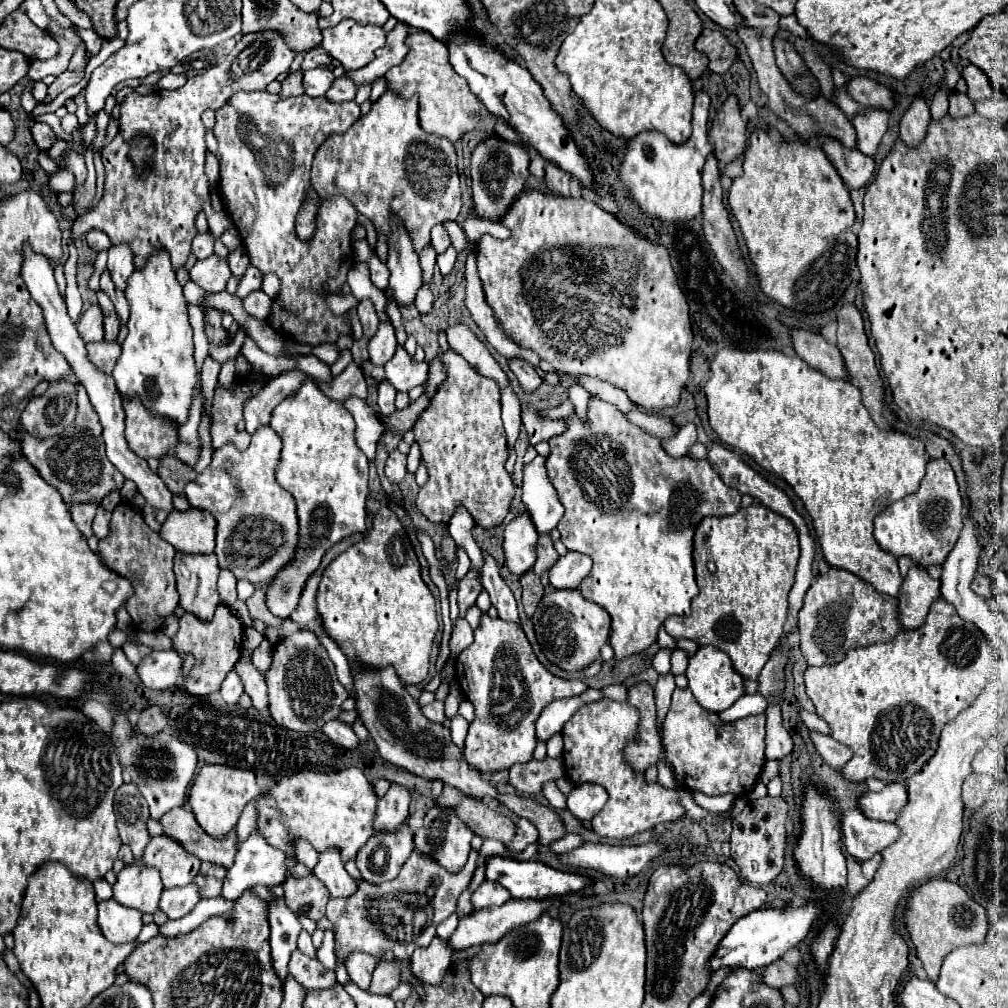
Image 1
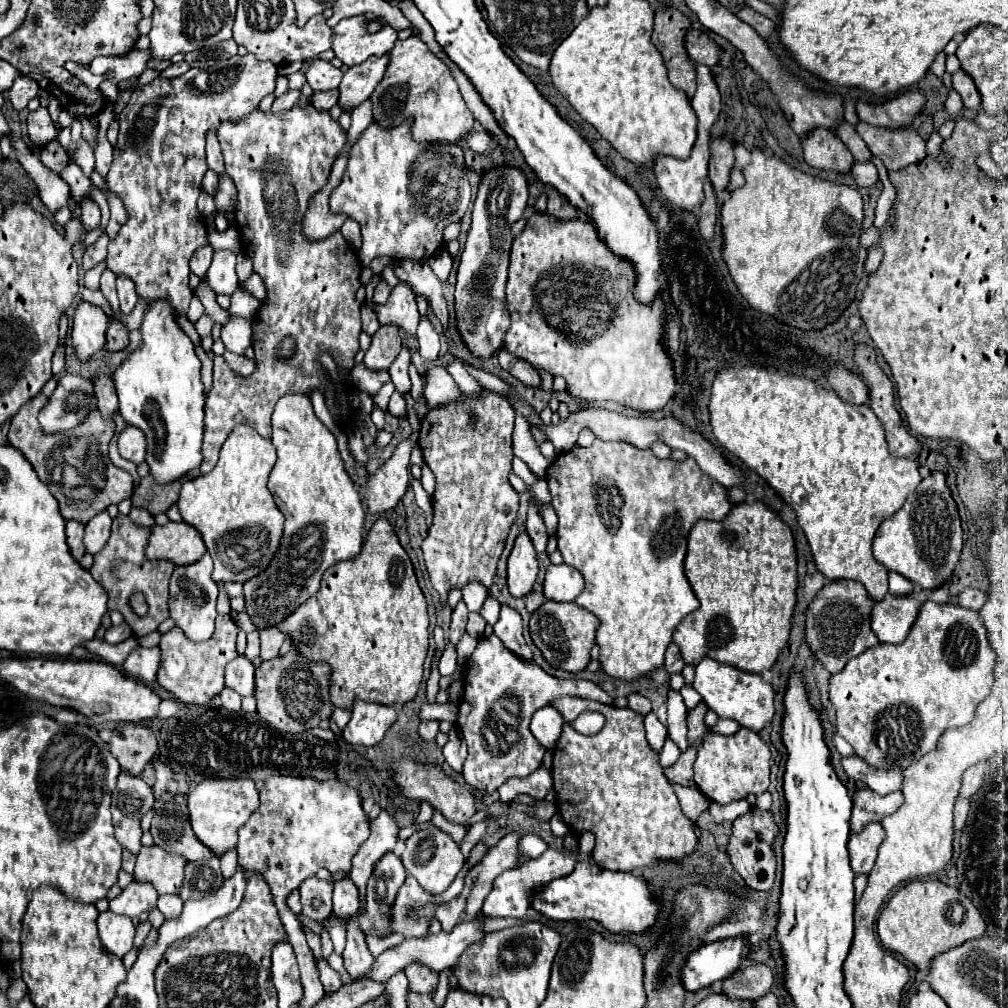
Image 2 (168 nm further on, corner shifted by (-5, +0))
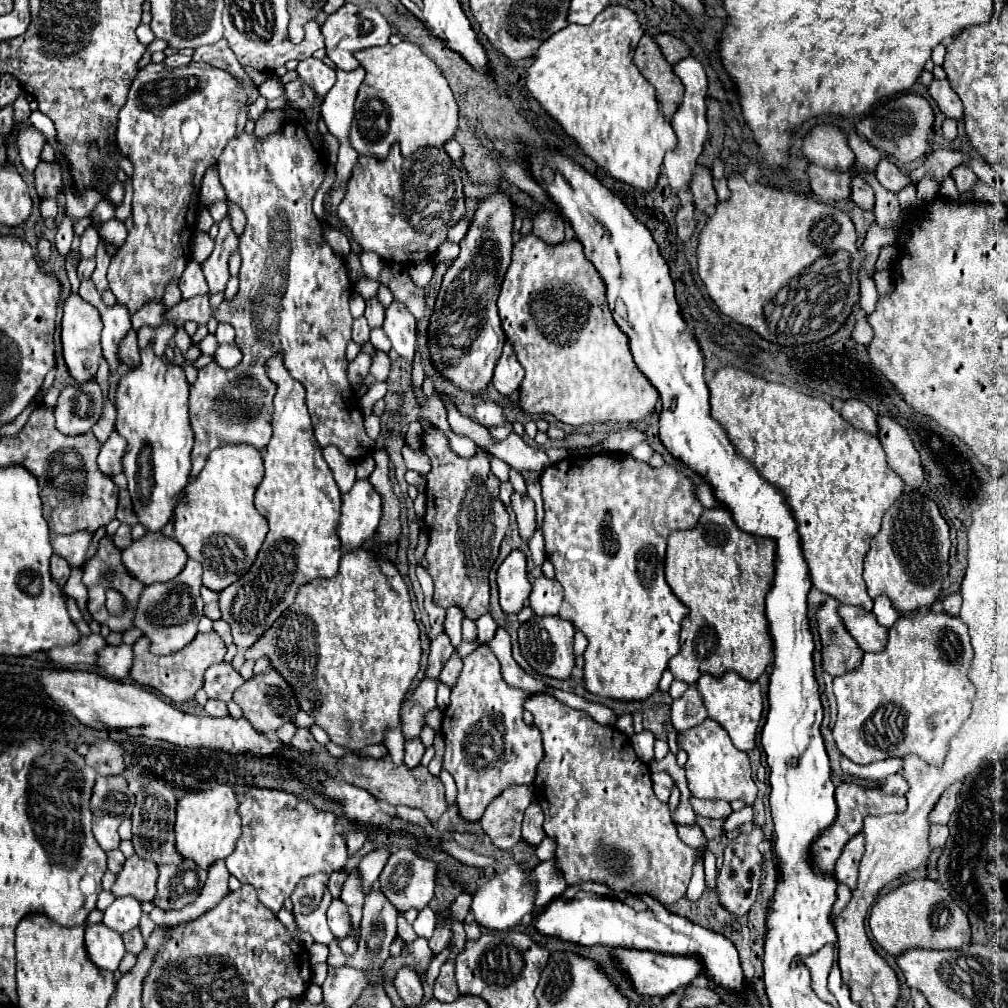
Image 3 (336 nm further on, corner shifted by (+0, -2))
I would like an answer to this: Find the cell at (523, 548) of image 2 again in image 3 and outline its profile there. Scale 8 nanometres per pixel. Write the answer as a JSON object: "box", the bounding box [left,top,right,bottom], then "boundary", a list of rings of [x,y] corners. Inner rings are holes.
{"box":[497,549,531,615],"boundary":[[[515,549],[509,557],[501,563],[497,571],[497,585],[499,585],[499,605],[505,615],[519,613],[531,593],[531,583],[527,579],[527,559],[525,555]]]}

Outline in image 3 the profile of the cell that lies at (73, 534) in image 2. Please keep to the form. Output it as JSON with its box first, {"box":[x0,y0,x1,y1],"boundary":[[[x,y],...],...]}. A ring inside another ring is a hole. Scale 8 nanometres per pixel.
{"box":[49,555,71,585],"boundary":[[[53,555],[51,557],[51,567],[49,567],[49,571],[51,571],[51,577],[53,579],[57,579],[57,585],[65,585],[65,581],[67,581],[67,577],[69,577],[69,571],[71,571],[71,567],[67,565],[67,561],[65,559],[61,559],[61,557],[57,557],[57,555]]]}

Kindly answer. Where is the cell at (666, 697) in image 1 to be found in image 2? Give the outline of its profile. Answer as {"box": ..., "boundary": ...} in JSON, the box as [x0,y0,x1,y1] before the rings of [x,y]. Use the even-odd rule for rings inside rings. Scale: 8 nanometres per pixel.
{"box":[672,783,710,821],"boundary":[[[672,783],[672,787],[674,787],[674,793],[680,799],[684,815],[690,817],[692,821],[696,821],[698,815],[708,809],[710,799],[706,799],[706,795],[702,795],[702,791],[698,791],[698,789],[686,789],[686,787],[678,785],[678,783]]]}

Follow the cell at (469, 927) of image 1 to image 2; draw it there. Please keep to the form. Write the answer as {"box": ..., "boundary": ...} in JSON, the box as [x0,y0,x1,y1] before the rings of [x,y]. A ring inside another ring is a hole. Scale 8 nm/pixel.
{"box":[370,915,486,981],"boundary":[[[478,915],[478,917],[472,919],[472,921],[466,921],[466,923],[462,921],[462,923],[458,923],[458,927],[454,927],[454,929],[450,931],[450,935],[448,935],[446,931],[442,931],[442,933],[438,933],[438,935],[428,935],[428,937],[424,937],[424,939],[406,939],[404,943],[396,945],[396,947],[392,947],[392,949],[386,949],[382,955],[376,957],[376,963],[374,963],[372,971],[370,971],[370,977],[376,979],[376,981],[388,981],[394,973],[402,971],[402,969],[404,969],[406,965],[410,965],[412,961],[420,961],[420,963],[428,965],[432,971],[440,973],[440,971],[446,969],[446,967],[454,967],[456,961],[460,959],[460,955],[466,951],[466,947],[468,947],[470,943],[476,943],[476,941],[484,939],[484,935],[486,935],[486,933],[484,933],[484,915]]]}

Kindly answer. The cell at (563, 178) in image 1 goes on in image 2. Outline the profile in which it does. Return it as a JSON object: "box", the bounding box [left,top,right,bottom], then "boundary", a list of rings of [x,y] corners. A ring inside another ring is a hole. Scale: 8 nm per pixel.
{"box":[548,187,578,219],"boundary":[[[550,187],[548,215],[554,215],[556,219],[574,219],[574,217],[578,217],[578,211],[574,209],[574,205],[570,205],[570,201],[562,193],[558,193],[554,187]]]}

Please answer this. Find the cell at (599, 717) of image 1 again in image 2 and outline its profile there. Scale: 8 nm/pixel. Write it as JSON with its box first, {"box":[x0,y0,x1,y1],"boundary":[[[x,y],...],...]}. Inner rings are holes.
{"box":[552,697,696,871],"boundary":[[[562,697],[562,699],[556,699],[552,703],[562,715],[564,715],[564,729],[562,729],[562,735],[556,743],[556,749],[554,749],[554,767],[552,767],[552,777],[554,777],[554,791],[556,791],[556,807],[562,815],[562,819],[566,821],[566,825],[570,827],[570,831],[574,835],[578,835],[580,831],[592,831],[596,835],[596,845],[594,845],[594,859],[604,867],[604,869],[612,869],[612,871],[632,871],[636,867],[644,867],[644,865],[650,865],[654,859],[682,859],[684,855],[688,855],[694,847],[696,847],[696,833],[694,833],[694,825],[690,823],[690,819],[686,819],[686,815],[682,815],[682,807],[678,803],[678,797],[676,793],[672,791],[660,763],[658,763],[658,753],[650,747],[648,739],[646,739],[646,731],[644,731],[644,715],[632,711],[630,707],[614,707],[614,705],[604,705],[604,703],[594,703],[590,699],[580,699],[580,697]],[[584,711],[598,711],[606,717],[606,723],[604,727],[596,733],[596,735],[582,735],[578,733],[574,727],[572,727],[572,721],[584,713]]]}

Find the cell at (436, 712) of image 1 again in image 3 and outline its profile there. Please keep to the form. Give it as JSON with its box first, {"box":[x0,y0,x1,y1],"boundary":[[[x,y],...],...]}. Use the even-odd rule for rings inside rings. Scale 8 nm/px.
{"box":[403,739,425,769],"boundary":[[[419,739],[407,741],[407,743],[405,743],[405,759],[403,759],[405,767],[407,767],[407,769],[417,767],[419,761],[421,761],[421,757],[423,757],[423,753],[425,753],[425,747],[421,747],[421,741],[419,741]]]}

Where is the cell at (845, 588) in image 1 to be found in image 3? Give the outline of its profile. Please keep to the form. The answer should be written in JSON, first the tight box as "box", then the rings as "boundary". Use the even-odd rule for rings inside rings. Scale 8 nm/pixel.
{"box":[817,597,863,677],"boundary":[[[831,597],[817,611],[819,637],[823,643],[823,669],[833,677],[859,669],[863,657],[863,651],[841,623],[837,605],[839,601]]]}

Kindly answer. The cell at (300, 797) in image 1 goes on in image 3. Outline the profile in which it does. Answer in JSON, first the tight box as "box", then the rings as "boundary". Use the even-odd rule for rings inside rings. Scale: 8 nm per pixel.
{"box":[225,787,347,913],"boundary":[[[251,787],[239,803],[237,813],[241,815],[243,833],[225,865],[243,885],[253,885],[259,901],[273,913],[283,907],[283,901],[291,897],[303,877],[333,873],[347,863],[347,845],[335,833],[335,815],[321,813],[291,793]]]}

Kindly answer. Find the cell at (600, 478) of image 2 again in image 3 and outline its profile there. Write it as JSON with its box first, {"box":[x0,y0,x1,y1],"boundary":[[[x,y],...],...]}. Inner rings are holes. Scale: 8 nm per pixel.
{"box":[539,453,703,701],"boundary":[[[605,453],[605,455],[591,455],[591,457],[567,457],[551,467],[547,467],[541,475],[539,475],[539,483],[541,483],[541,491],[543,491],[543,507],[545,507],[545,519],[543,519],[543,539],[545,539],[545,555],[547,559],[553,563],[555,567],[555,577],[561,583],[565,595],[563,595],[563,603],[559,609],[559,617],[567,619],[575,625],[575,629],[579,629],[589,645],[583,653],[585,657],[585,689],[593,695],[605,697],[605,699],[615,699],[615,701],[645,701],[649,695],[653,695],[659,687],[661,681],[661,673],[667,669],[667,663],[673,655],[677,655],[679,649],[679,627],[683,617],[687,615],[687,607],[673,595],[673,591],[669,589],[667,581],[665,581],[665,547],[667,547],[667,535],[673,529],[691,529],[701,511],[703,505],[697,501],[695,491],[693,491],[693,483],[675,467],[663,465],[659,469],[649,467],[647,463],[635,461],[629,455],[621,455],[621,453]]]}

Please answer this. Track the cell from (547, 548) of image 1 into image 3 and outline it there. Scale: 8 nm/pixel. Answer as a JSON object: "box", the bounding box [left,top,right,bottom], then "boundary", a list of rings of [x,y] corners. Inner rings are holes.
{"box":[511,493,535,543],"boundary":[[[513,493],[511,495],[511,507],[517,515],[517,525],[519,525],[521,539],[523,539],[523,543],[529,543],[529,539],[535,533],[535,503],[527,495]]]}

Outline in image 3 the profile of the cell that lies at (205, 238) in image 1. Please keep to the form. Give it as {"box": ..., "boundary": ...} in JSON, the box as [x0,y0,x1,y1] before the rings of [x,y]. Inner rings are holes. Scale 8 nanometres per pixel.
{"box":[179,261,207,299],"boundary":[[[189,261],[189,265],[185,267],[185,273],[179,279],[179,289],[181,289],[181,297],[183,299],[191,299],[197,295],[205,295],[207,289],[207,281],[201,273],[201,265],[197,261]]]}

